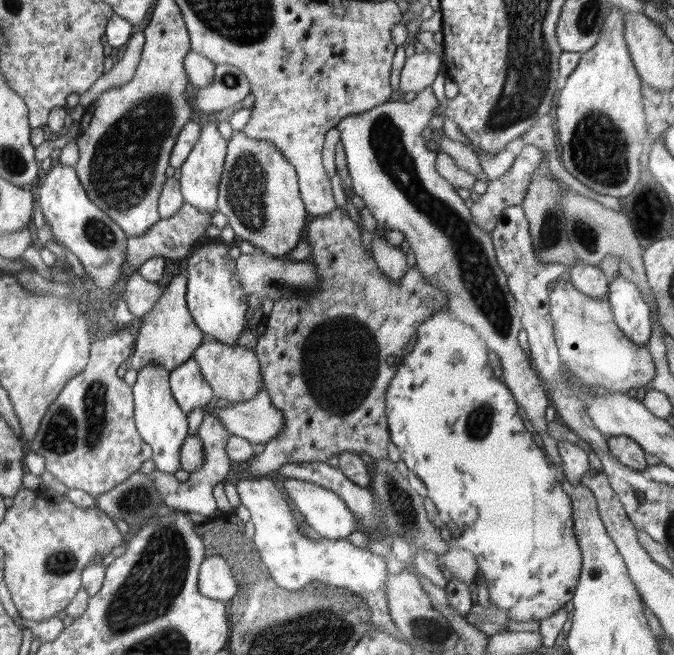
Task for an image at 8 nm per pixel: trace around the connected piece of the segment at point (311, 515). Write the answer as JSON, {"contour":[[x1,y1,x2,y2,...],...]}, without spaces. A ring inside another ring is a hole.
{"contour":[[288,478,284,481,284,490,299,509,298,515,312,527,318,535,327,539,347,538,356,530,356,515,350,511,348,505,332,490,327,490,313,482]]}

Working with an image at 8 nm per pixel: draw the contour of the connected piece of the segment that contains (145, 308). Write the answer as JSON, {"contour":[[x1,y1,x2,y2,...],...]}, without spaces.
{"contour":[[138,272,128,277,126,288,122,299,126,301,130,312,137,317,143,317,152,310,152,306,158,302,158,298,164,294,165,286,160,286,159,282,149,282]]}

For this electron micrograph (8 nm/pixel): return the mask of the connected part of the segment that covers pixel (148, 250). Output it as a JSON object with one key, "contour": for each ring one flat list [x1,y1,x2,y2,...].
{"contour":[[184,202,177,214,170,218,160,219,155,226,148,230,147,234,127,238,127,266,138,270,141,264,152,257,160,256,172,260,182,260,189,257,192,249,207,239,205,231,212,225,212,216,208,215,207,212,196,211,191,205,188,205,188,202]]}

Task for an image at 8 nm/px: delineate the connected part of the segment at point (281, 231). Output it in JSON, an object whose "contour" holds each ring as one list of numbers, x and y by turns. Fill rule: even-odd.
{"contour":[[234,131,227,141,227,153,218,188,217,211,228,218,228,226,234,229,237,241,246,240,274,258,286,257,301,242,299,233,306,228,309,212,302,202,299,178,294,166,270,142,252,140,241,131]]}

